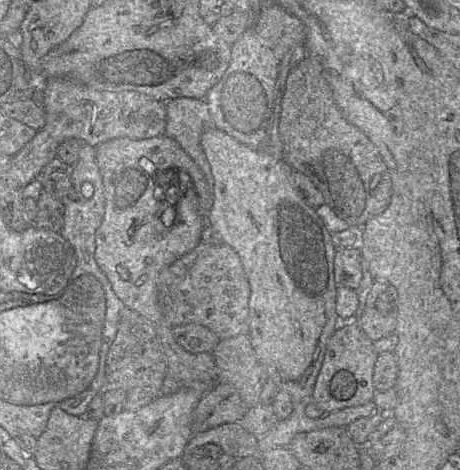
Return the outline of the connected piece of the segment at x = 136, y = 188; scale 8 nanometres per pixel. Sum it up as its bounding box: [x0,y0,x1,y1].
[95,134,218,389]

